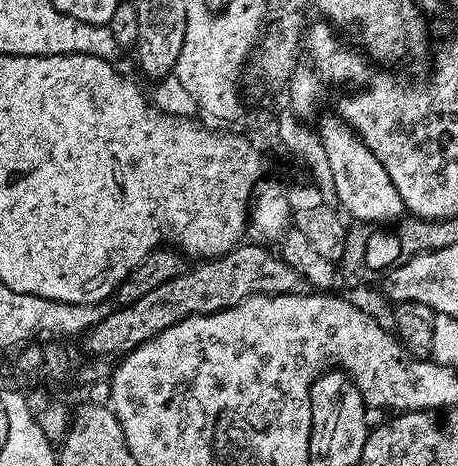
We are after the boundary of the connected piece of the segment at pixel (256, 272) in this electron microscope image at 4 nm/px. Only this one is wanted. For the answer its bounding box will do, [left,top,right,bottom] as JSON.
[81,243,309,357]

